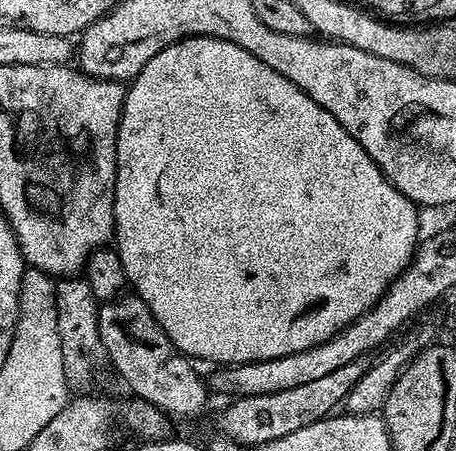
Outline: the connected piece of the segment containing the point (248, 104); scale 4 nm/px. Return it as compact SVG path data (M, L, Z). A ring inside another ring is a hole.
M188 38L184 44L155 49L152 60L148 60L148 64L144 64L144 68L129 83L126 92L122 119L118 125L118 139L116 140L116 164L118 167L116 168L116 180L114 181L113 241L116 243L116 249L120 256L120 264L124 264L129 289L140 300L144 300L144 304L148 304L156 324L168 336L168 340L172 340L175 348L181 354L186 355L187 358L197 360L199 363L201 363L200 361L218 362L214 364L239 366L241 362L263 362L264 360L272 360L276 356L288 356L296 352L304 352L316 344L324 344L329 338L336 336L336 332L343 330L349 322L355 322L364 312L368 312L378 303L380 296L384 296L386 289L402 275L402 271L406 269L412 257L412 248L417 247L420 242L420 233L418 234L419 207L403 198L400 191L394 189L394 185L388 182L383 175L374 178L374 170L366 170L366 162L358 162L360 144L342 146L344 128L341 126L339 130L334 130L334 125L337 122L326 122L326 110L323 114L318 114L320 104L302 106L302 98L294 98L294 90L286 90L286 79L283 82L278 82L278 77L280 77L280 72L266 69L266 65L263 62L258 62L256 56L243 54L239 46L229 45L219 38ZM278 98L286 98L286 122L294 122L294 130L286 130L286 138L310 138L310 146L286 146L286 154L310 154L310 162L278 162ZM318 154L326 154L326 162L318 162ZM334 154L350 154L350 162L334 162Z

